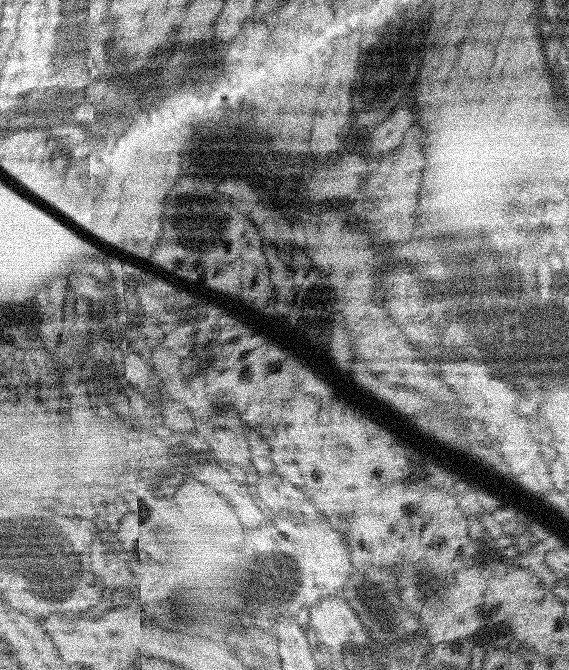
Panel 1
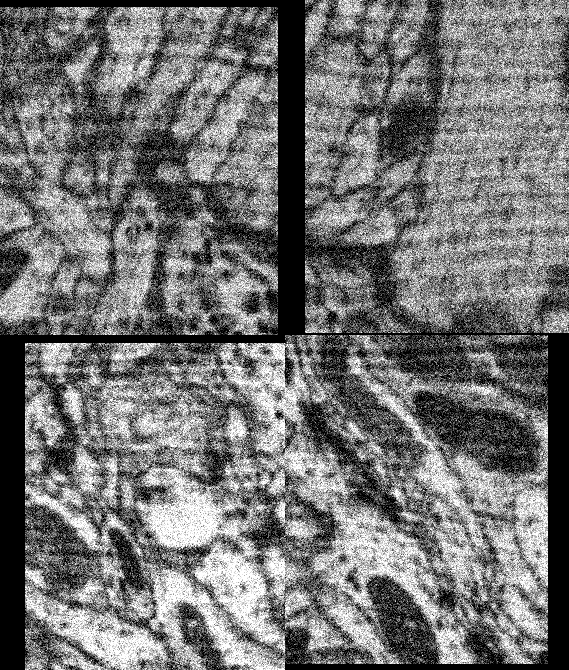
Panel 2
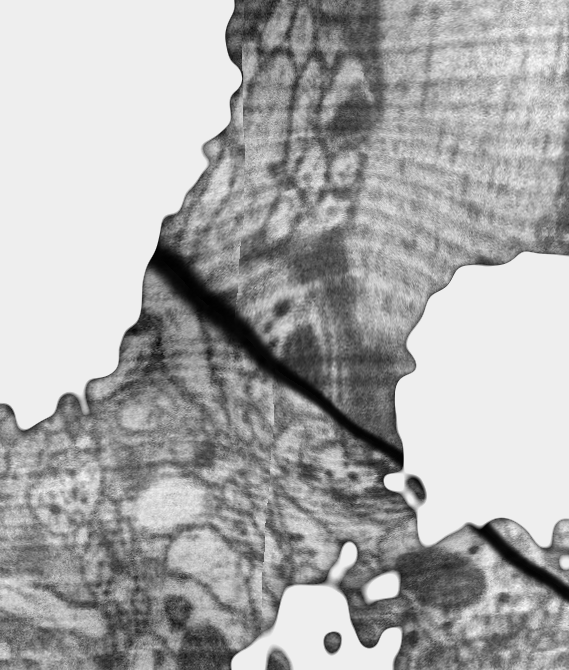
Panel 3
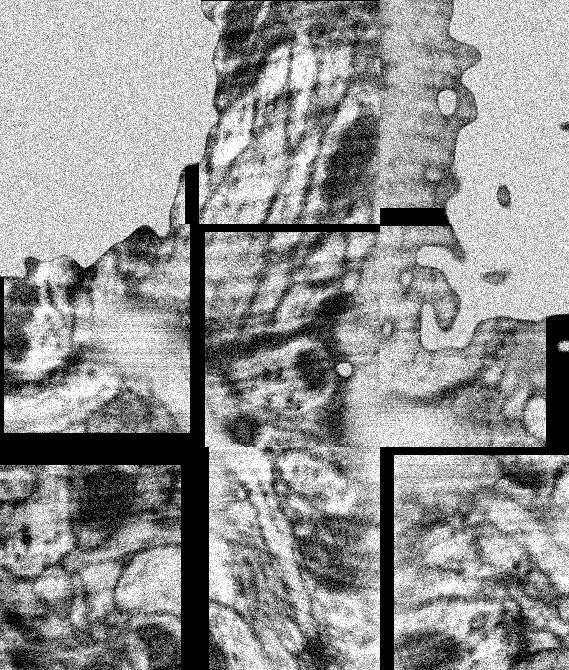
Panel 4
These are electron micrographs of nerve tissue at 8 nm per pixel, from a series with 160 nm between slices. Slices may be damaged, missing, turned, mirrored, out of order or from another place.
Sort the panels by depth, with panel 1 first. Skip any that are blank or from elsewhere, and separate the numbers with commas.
1, 2, 3, 4

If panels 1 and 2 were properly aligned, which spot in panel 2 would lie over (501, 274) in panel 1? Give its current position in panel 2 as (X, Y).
(524, 274)

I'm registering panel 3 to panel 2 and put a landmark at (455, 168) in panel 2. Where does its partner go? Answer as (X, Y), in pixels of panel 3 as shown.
(422, 154)

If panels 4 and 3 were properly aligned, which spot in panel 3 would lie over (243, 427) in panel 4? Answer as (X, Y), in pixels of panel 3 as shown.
(253, 417)

